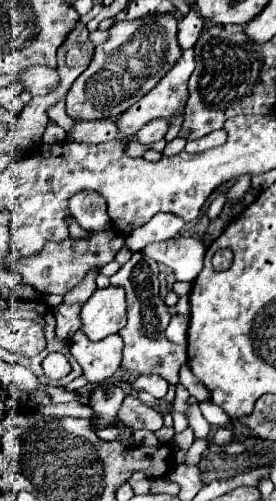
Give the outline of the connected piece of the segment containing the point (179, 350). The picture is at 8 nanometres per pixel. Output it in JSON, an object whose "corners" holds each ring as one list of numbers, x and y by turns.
{"corners":[[135,252,131,260,111,276,111,284,121,286,127,294,127,326,119,332,125,344,121,370,127,374,157,374,169,384,177,384,179,368,187,362,187,344,173,344,165,338,171,314,159,296,159,266,141,252]]}

